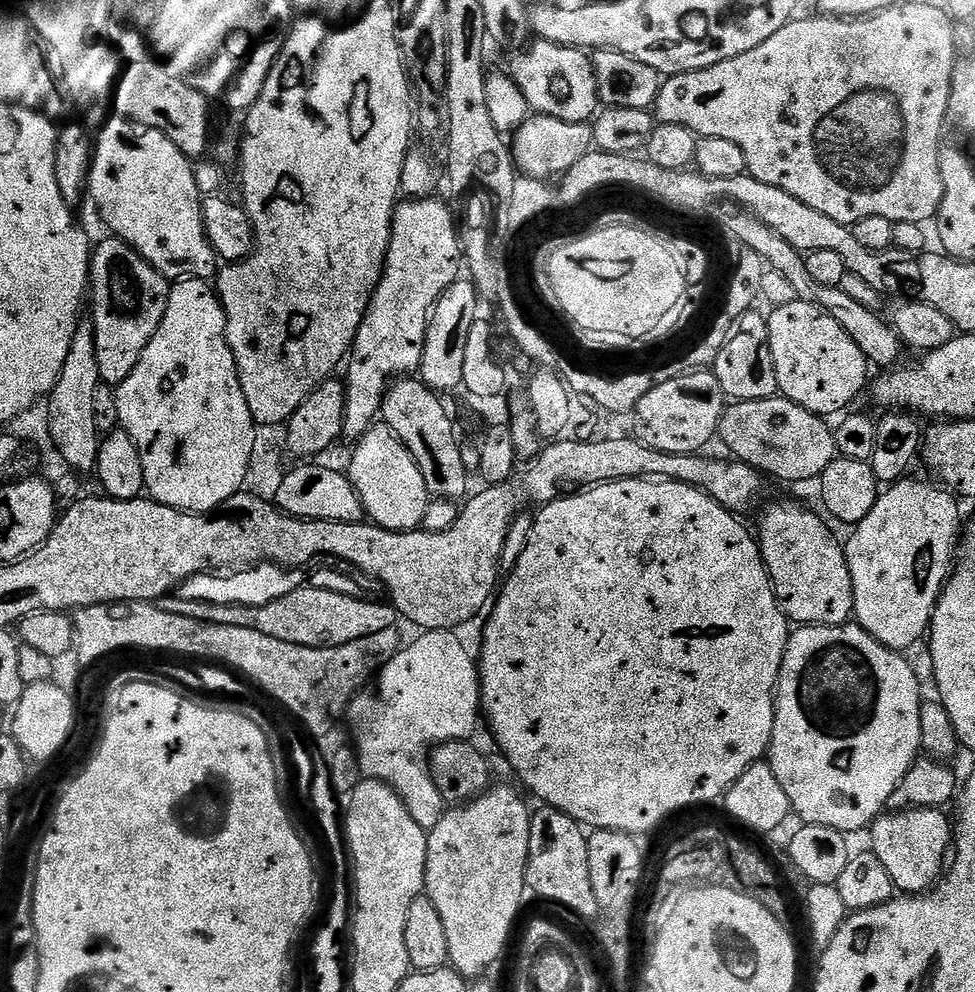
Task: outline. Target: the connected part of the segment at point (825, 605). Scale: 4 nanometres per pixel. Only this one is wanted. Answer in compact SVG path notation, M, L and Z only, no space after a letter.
M772 504L760 520L758 543L768 576L772 579L772 588L776 591L776 603L796 626L835 626L849 623L854 616L854 590L848 560L844 556L844 544L836 541L835 534L828 529L829 521L820 516L796 504Z

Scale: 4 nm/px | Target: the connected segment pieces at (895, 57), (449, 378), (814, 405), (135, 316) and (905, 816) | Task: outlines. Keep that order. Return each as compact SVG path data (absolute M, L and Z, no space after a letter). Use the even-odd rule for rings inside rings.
M897 3L895 7L890 7L884 11L877 12L867 18L857 19L839 19L839 18L820 18L824 20L799 20L793 18L785 22L778 30L778 34L774 34L766 42L762 42L762 46L758 46L754 50L746 50L746 54L738 54L738 58L730 58L726 62L720 62L718 66L710 66L706 70L698 70L690 74L682 74L681 76L670 76L663 81L660 89L660 96L656 100L654 107L654 116L660 124L677 124L683 128L689 128L690 131L696 133L697 137L703 138L726 138L726 142L734 142L734 146L742 146L742 154L746 158L747 175L757 179L758 182L765 183L769 186L777 187L778 190L784 190L786 193L798 198L799 202L804 202L810 210L816 210L820 214L832 218L839 224L854 225L862 218L870 218L877 216L878 218L886 218L893 224L898 222L914 222L915 224L927 225L928 219L935 217L940 211L940 203L944 197L944 187L942 186L942 170L940 169L940 146L944 132L944 119L949 119L950 109L952 106L952 80L955 78L955 72L958 67L958 53L954 42L954 20L951 15L942 7L935 8L932 4L903 4ZM904 120L916 120L916 136L912 133L912 128L908 124L904 124Z
M457 278L438 298L428 320L426 330L426 346L422 350L422 362L418 373L424 385L437 394L452 392L464 383L462 365L466 362L466 342L470 338L470 326L481 315L482 299L476 292L476 287L468 278Z
M805 300L773 307L768 316L770 354L774 354L774 370L778 374L779 395L810 410L821 418L843 413L848 403L869 383L868 359L854 346L854 338L842 330L834 318Z
M107 238L92 249L90 273L90 319L94 330L94 346L98 354L98 370L103 383L120 384L142 358L142 350L162 326L166 302L172 284L150 262L136 253L135 248L122 240Z
M939 808L892 810L880 815L870 826L870 851L886 866L886 874L890 874L897 893L923 894L941 879L954 844L954 824L946 813Z

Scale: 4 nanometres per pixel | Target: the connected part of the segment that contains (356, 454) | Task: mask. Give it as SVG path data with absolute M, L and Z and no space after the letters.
M383 422L372 425L367 434L355 441L352 461L346 467L346 475L356 487L367 519L391 532L415 532L423 525L430 503L430 493L418 462L410 450Z

